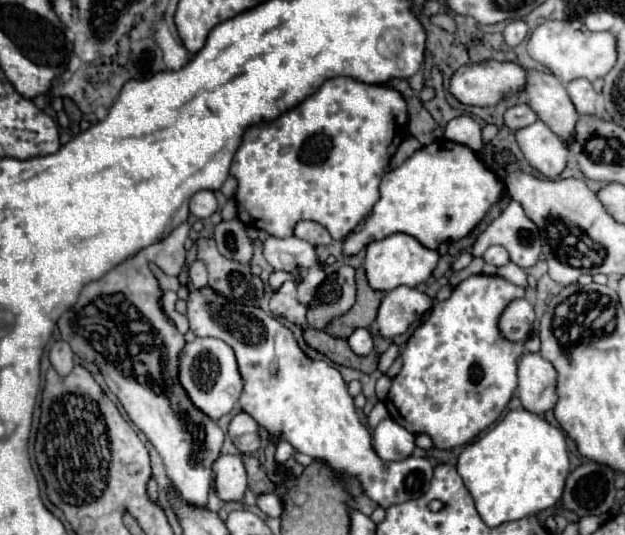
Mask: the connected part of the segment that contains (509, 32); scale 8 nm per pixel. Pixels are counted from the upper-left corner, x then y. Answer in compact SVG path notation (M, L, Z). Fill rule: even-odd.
M512 21L504 29L504 41L508 43L508 47L520 45L526 39L526 35L528 35L528 25L524 21Z

